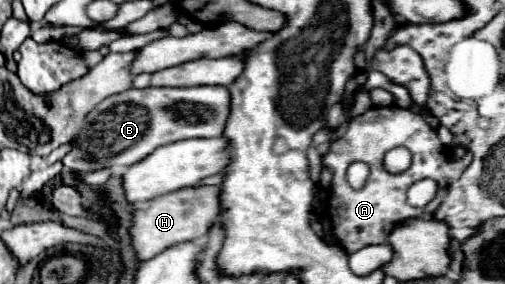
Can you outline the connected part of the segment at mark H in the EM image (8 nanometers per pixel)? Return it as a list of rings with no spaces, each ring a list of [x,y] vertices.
[[[218,186],[182,188],[176,192],[152,198],[146,208],[134,210],[132,224],[128,228],[138,264],[154,258],[156,254],[164,252],[174,244],[192,242],[206,236],[210,224],[216,218],[218,218]]]

